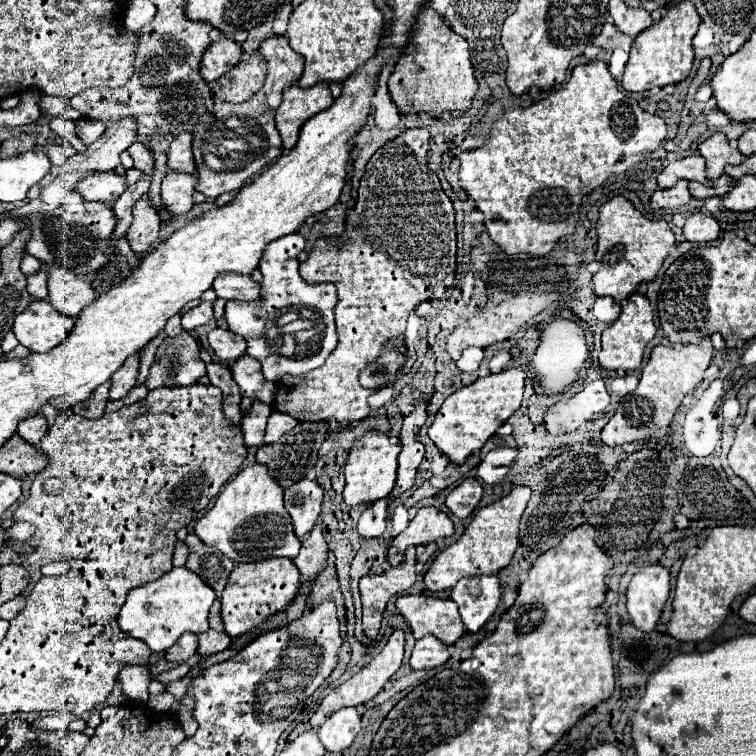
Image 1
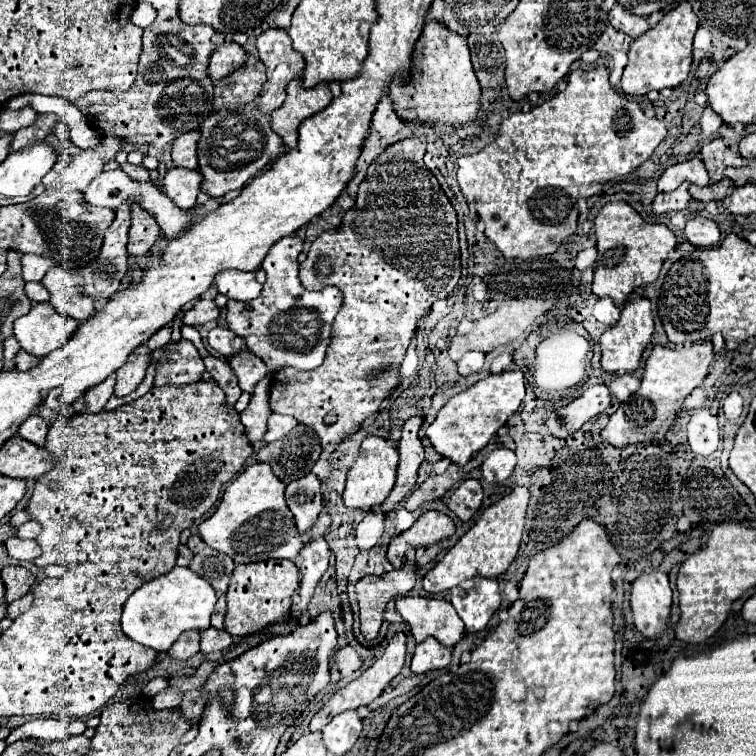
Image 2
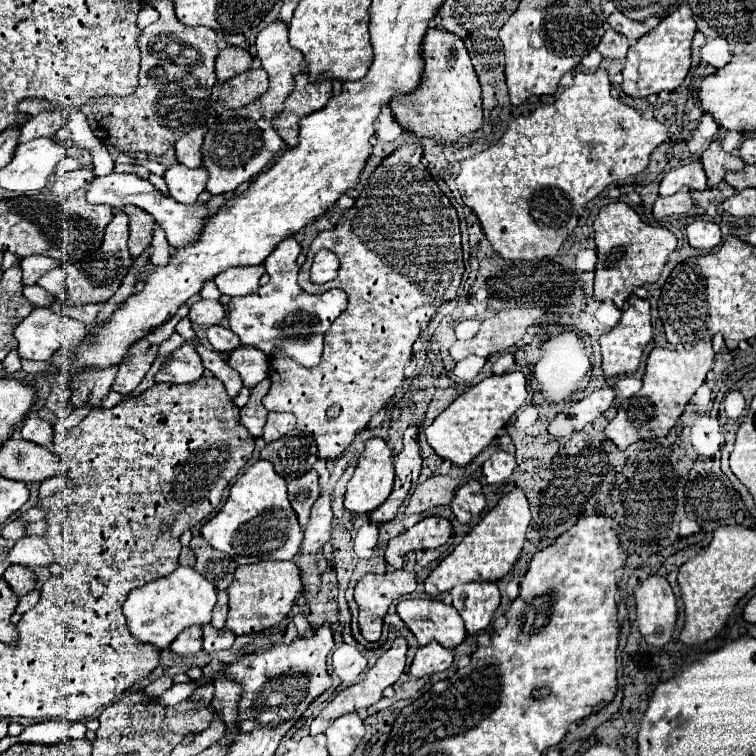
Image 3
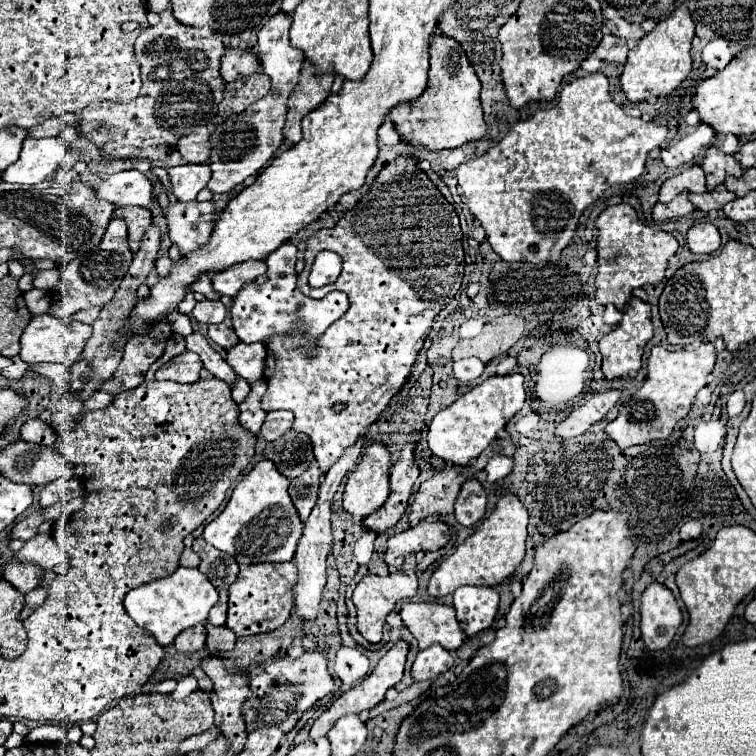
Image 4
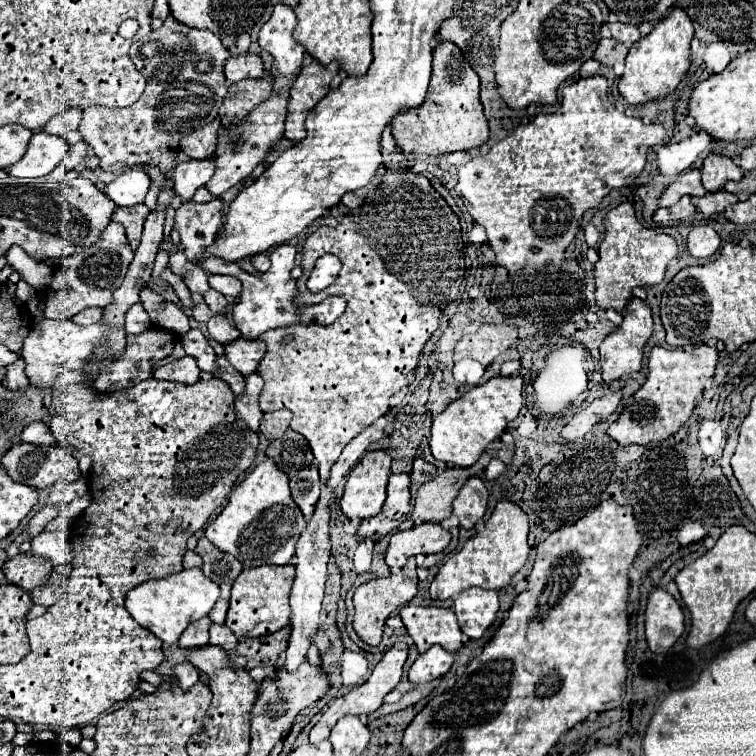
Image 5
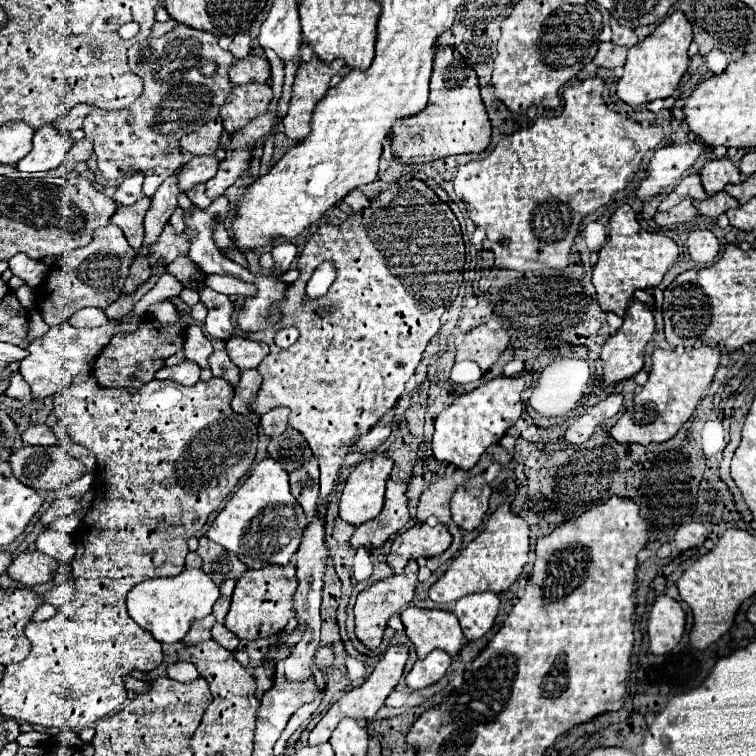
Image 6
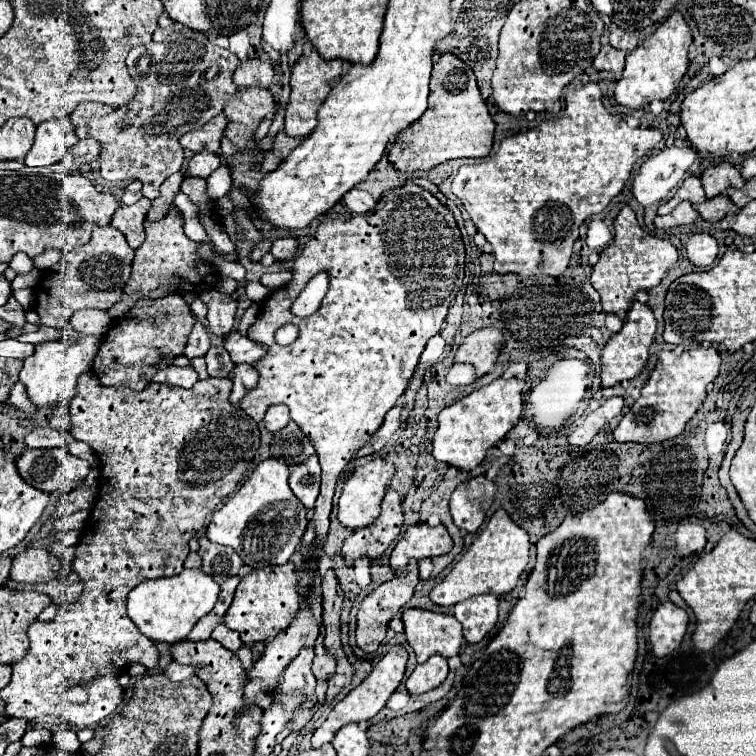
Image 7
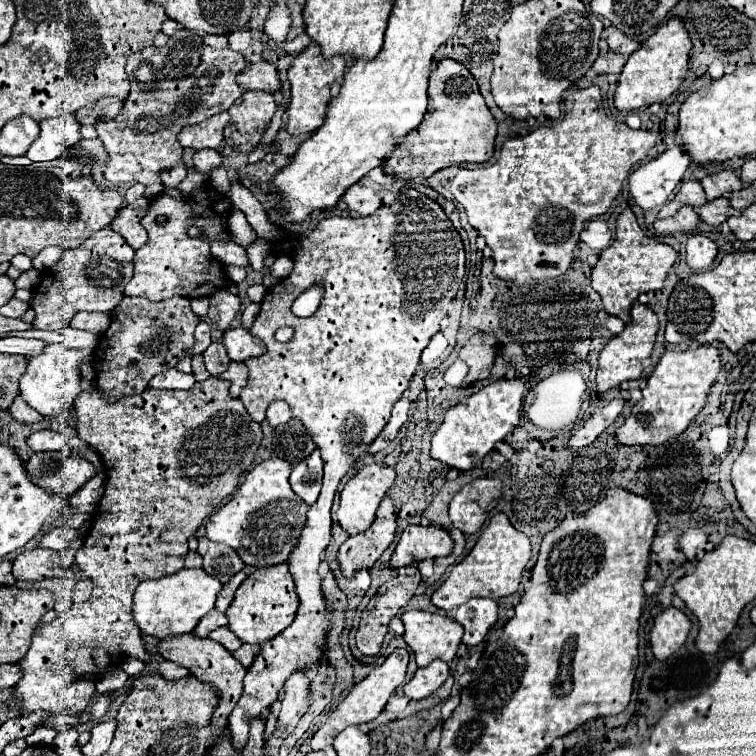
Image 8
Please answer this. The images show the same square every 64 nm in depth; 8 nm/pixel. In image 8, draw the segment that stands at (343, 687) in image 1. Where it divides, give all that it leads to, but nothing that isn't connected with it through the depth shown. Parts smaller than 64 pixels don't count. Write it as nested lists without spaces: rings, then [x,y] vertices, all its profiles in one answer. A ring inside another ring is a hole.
[[[396,648],[386,660],[384,664],[376,666],[362,682],[358,682],[350,694],[336,706],[336,710],[328,716],[326,724],[322,724],[318,728],[318,732],[312,736],[312,750],[320,750],[328,744],[332,744],[332,740],[346,728],[346,726],[352,726],[352,724],[362,724],[362,722],[370,722],[374,720],[386,706],[388,698],[394,694],[394,690],[404,682],[404,676],[406,676],[406,666],[408,666],[408,652],[402,650],[402,648]]]

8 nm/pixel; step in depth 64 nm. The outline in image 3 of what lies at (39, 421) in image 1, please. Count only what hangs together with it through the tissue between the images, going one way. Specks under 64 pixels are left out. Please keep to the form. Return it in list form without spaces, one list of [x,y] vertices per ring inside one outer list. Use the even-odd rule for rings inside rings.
[[[34,416],[34,418],[26,418],[24,424],[22,424],[22,430],[20,430],[22,438],[28,440],[28,442],[34,442],[34,444],[39,444],[40,446],[46,446],[52,442],[52,426]]]

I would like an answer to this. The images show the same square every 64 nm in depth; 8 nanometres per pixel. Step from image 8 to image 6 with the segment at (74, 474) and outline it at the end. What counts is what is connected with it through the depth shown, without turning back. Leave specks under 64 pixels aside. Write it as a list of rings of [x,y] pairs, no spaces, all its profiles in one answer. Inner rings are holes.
[[[22,446],[8,458],[12,474],[34,490],[58,490],[84,476],[86,468],[60,446]]]

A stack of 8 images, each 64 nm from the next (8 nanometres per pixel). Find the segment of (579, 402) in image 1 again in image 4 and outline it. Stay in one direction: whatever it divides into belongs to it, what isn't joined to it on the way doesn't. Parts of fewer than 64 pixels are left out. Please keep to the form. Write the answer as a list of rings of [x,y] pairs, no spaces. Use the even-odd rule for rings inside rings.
[[[608,390],[602,394],[592,394],[580,408],[574,408],[568,412],[568,416],[556,426],[556,436],[570,440],[588,430],[594,422],[602,420],[606,412],[616,404],[620,396],[620,390]]]

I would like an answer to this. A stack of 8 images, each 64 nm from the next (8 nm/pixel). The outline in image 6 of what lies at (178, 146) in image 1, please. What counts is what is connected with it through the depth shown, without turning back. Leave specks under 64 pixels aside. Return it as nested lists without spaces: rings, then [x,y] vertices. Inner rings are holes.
[[[216,118],[200,126],[196,132],[182,136],[180,146],[194,156],[214,156],[220,146],[220,132],[222,132],[222,120]]]

